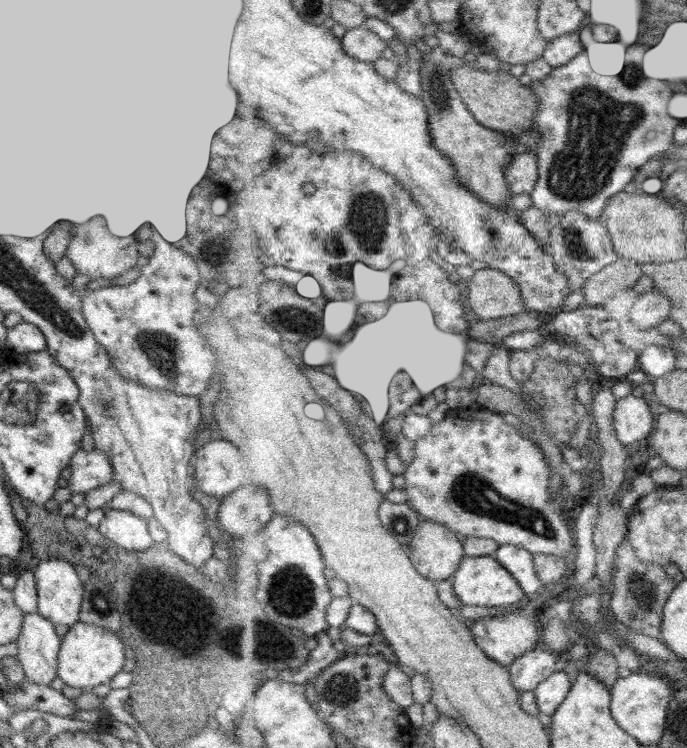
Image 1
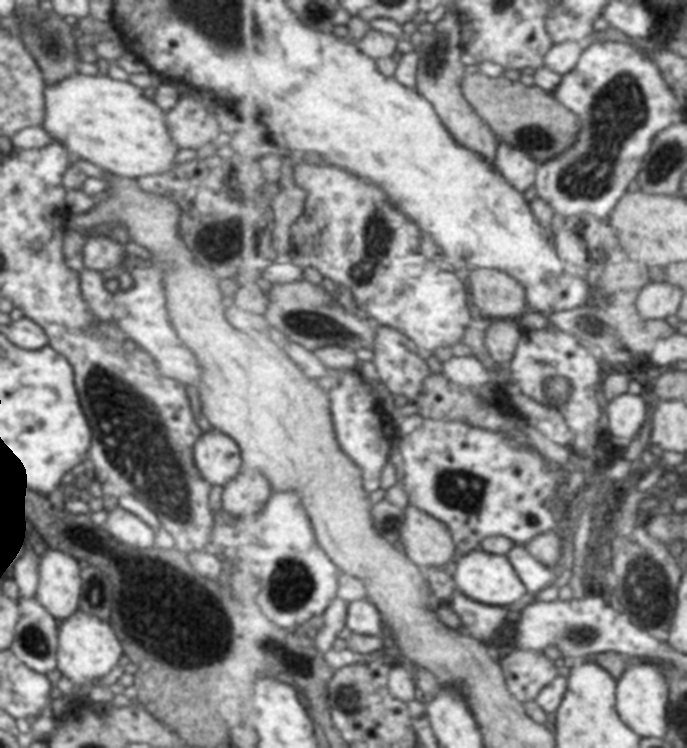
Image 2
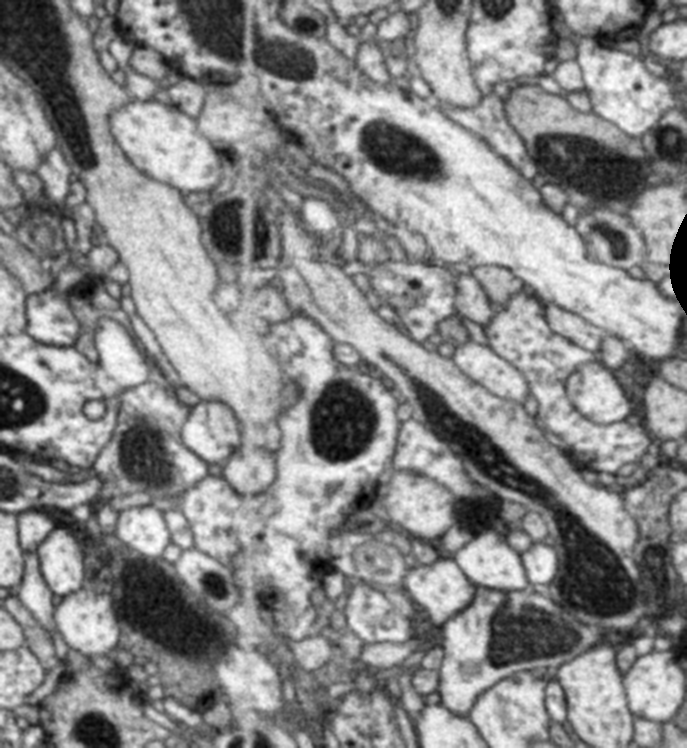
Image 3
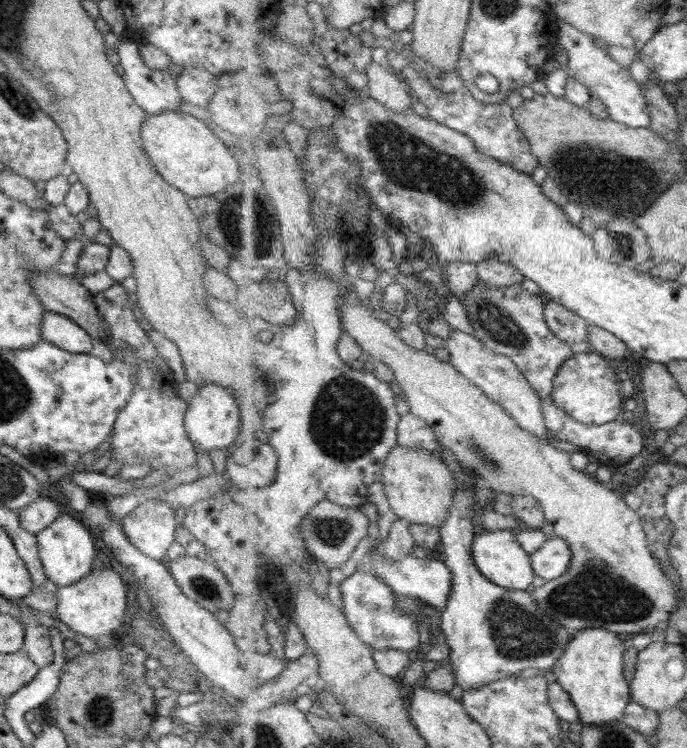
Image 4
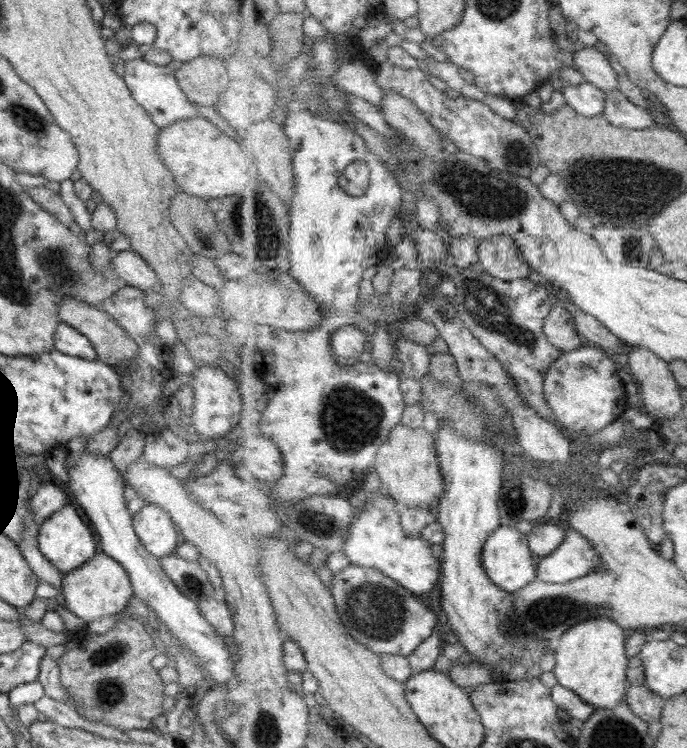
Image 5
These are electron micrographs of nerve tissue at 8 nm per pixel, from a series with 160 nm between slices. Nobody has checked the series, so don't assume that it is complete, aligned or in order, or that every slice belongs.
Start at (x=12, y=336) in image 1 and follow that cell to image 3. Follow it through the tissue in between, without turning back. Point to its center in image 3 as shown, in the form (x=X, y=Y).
(x=49, y=320)

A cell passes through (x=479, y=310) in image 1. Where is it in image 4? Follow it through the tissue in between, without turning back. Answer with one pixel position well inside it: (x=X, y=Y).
(x=497, y=273)

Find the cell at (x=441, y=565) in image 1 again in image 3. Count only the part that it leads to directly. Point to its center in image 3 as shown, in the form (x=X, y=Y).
(x=425, y=508)

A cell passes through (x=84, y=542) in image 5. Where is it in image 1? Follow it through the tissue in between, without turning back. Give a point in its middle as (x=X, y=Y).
(x=59, y=592)

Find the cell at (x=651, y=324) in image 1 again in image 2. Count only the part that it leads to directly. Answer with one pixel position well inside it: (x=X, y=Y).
(x=658, y=301)

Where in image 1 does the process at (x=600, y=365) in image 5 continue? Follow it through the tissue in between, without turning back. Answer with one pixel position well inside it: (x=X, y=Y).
(x=635, y=421)

